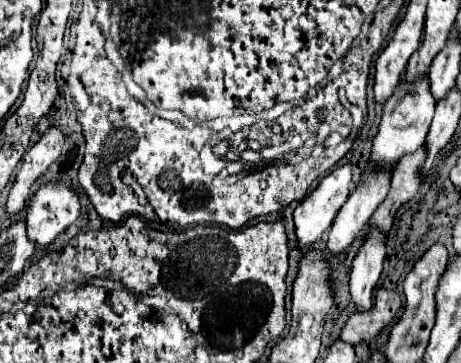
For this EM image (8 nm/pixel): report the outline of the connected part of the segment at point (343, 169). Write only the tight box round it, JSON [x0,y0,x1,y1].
[293,166,351,250]

